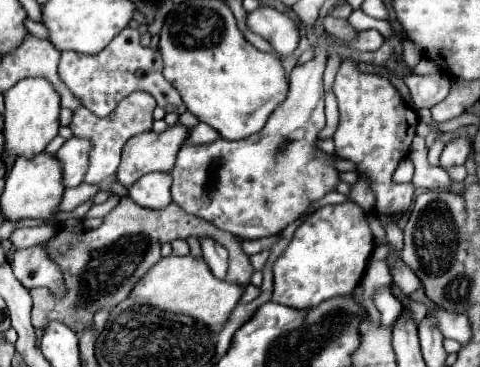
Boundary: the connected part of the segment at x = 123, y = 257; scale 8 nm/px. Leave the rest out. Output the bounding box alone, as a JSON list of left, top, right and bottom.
[31,197,254,333]

